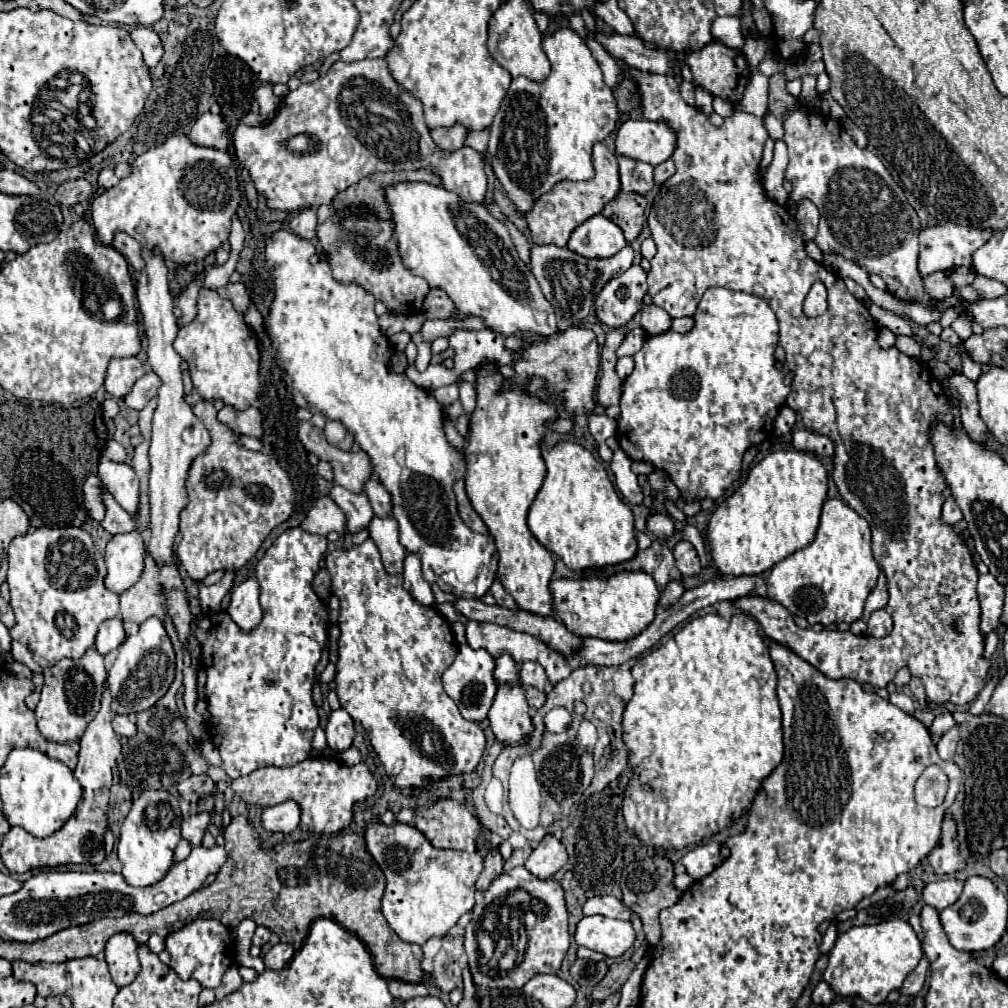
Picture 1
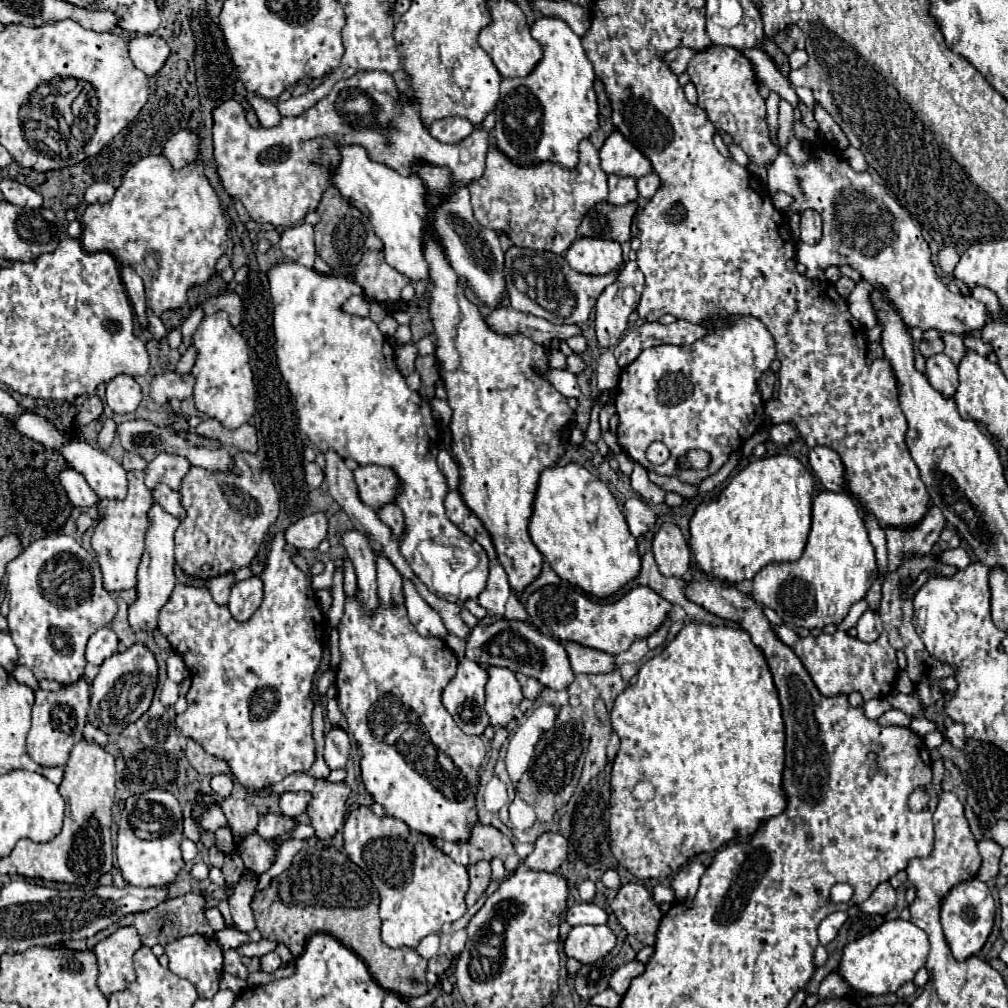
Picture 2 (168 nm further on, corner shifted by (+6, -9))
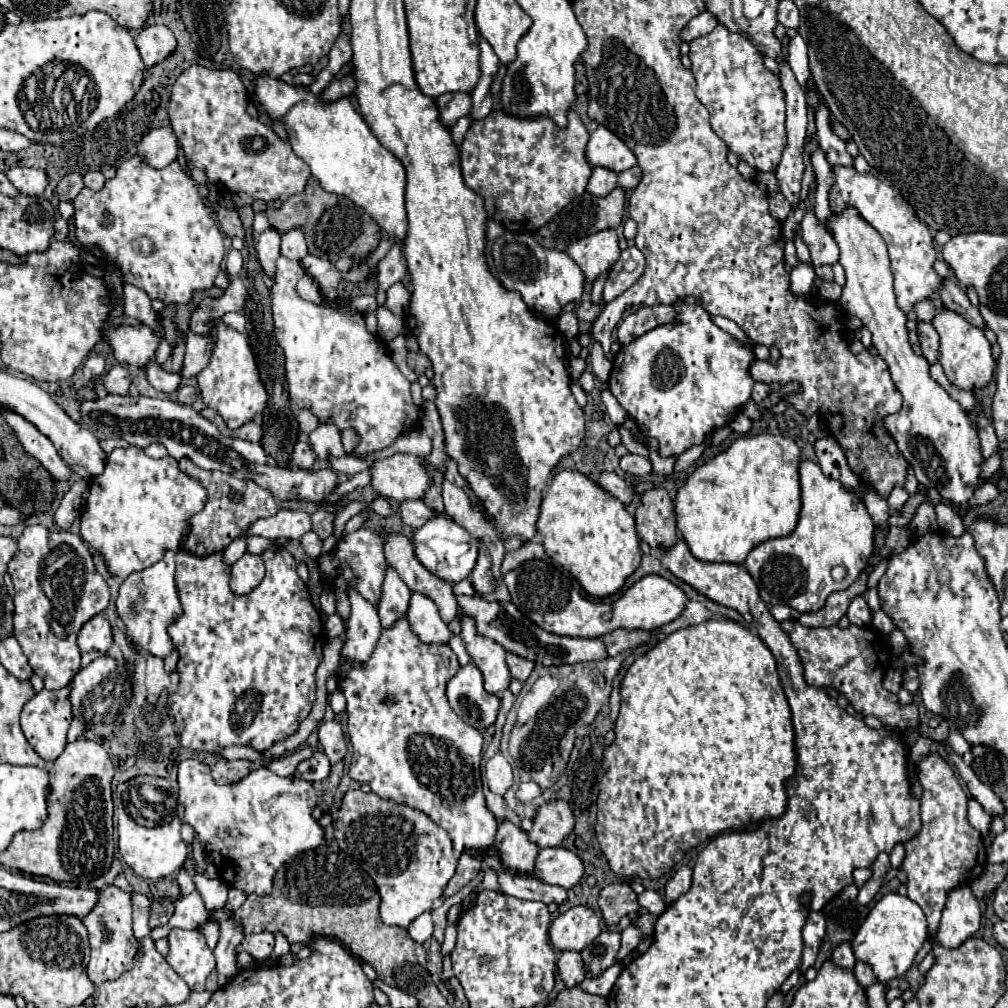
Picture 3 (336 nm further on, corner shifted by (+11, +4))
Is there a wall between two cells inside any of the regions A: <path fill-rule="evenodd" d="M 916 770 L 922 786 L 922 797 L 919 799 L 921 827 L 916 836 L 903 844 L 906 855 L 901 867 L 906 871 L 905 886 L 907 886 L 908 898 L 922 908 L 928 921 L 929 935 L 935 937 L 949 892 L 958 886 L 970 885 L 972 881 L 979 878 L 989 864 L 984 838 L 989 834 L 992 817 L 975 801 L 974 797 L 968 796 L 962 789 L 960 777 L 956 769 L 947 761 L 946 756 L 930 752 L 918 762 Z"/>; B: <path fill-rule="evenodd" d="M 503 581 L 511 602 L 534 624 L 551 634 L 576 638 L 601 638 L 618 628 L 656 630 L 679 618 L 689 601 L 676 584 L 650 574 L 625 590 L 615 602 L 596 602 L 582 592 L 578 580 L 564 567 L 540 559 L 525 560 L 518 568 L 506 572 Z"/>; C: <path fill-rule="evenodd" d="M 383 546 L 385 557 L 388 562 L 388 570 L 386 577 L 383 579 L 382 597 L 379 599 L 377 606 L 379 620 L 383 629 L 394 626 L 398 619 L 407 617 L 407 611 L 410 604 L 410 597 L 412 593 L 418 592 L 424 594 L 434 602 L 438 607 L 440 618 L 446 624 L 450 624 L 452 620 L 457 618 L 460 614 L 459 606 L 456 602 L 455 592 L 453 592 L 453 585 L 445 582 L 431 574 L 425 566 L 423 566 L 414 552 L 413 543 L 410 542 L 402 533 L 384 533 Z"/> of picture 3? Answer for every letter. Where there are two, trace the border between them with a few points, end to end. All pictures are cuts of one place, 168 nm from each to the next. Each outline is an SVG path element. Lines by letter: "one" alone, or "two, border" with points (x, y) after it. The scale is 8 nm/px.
A: two, border (969, 796), (966, 803), (966, 817), (983, 838)
B: one
C: two, border (389, 567), (399, 575), (413, 592)

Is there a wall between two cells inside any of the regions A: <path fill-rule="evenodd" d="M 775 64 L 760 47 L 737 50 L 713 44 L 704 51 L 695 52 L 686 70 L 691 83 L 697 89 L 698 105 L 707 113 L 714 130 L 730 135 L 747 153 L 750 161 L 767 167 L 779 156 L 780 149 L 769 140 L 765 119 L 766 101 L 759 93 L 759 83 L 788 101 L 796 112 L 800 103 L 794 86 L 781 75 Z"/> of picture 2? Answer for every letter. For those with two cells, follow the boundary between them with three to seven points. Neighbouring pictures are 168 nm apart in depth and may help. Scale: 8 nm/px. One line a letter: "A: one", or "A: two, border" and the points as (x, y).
A: two, border (742, 50), (742, 53), (753, 67), (758, 83)

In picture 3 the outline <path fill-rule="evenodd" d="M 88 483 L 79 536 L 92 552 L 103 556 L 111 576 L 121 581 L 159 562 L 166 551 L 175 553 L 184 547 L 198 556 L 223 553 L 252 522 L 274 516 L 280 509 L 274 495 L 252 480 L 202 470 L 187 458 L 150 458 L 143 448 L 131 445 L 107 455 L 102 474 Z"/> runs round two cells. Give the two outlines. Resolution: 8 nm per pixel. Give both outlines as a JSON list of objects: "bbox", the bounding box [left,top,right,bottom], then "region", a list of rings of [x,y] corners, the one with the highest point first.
[{"bbox":[79,445,208,581],"region":[[[128,445],[116,448],[107,455],[102,474],[90,478],[88,496],[83,512],[79,516],[79,536],[92,552],[100,553],[111,576],[121,581],[159,562],[166,551],[182,549],[190,529],[189,521],[194,514],[202,511],[208,499],[204,485],[197,478],[190,477],[179,468],[179,460],[171,458],[155,459],[147,456],[143,448]]]},{"bbox":[179,458,280,556],"region":[[[187,458],[179,460],[179,468],[190,477],[197,478],[208,494],[204,509],[194,514],[189,521],[190,529],[183,547],[191,554],[206,556],[214,552],[223,553],[230,542],[240,536],[252,522],[257,521],[258,518],[274,516],[280,509],[280,504],[277,499],[274,499],[274,495],[252,480],[242,480],[234,474],[226,474],[218,470],[202,470]]]}]

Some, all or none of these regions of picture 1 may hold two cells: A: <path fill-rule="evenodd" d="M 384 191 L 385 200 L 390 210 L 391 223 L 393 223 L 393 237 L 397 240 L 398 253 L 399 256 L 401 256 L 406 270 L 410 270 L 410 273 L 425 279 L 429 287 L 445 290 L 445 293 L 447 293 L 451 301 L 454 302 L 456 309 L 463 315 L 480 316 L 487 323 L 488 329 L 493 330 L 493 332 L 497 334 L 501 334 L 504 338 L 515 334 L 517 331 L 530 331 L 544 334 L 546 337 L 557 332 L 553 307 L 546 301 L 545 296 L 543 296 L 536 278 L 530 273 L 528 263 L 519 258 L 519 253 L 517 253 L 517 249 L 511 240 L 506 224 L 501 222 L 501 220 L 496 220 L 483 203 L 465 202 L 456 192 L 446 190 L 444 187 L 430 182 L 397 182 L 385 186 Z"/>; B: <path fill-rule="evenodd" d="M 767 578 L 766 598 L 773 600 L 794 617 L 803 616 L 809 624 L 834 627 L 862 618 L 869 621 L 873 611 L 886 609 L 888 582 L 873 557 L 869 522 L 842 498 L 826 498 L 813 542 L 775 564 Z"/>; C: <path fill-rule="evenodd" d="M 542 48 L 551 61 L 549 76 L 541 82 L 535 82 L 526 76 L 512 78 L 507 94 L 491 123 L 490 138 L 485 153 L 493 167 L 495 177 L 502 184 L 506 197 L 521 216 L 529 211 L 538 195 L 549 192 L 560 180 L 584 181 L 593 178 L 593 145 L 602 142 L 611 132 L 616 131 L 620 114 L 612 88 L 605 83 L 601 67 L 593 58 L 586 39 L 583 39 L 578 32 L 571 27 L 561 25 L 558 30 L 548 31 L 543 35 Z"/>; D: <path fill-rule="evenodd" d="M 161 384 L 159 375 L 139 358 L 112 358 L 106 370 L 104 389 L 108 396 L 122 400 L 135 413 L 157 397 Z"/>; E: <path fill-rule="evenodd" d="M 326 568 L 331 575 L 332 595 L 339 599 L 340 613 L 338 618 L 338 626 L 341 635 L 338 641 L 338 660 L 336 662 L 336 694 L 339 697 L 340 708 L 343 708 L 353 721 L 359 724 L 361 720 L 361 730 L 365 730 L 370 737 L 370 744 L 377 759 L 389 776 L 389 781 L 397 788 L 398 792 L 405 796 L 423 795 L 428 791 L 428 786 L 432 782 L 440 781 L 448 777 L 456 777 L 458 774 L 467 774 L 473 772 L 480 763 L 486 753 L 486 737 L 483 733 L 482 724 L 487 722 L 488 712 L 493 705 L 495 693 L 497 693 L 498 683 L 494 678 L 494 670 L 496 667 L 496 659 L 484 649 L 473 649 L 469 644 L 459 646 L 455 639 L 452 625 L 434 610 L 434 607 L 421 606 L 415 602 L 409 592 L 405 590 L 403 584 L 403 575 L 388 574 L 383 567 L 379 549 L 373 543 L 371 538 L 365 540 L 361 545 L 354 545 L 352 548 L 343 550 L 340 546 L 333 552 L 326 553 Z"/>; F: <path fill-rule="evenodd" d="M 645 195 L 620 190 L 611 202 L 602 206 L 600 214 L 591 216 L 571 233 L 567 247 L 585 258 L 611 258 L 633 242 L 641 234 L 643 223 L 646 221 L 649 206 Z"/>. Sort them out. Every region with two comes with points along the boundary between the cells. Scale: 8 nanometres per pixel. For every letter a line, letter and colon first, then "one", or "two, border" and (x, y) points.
A: one
B: two, border (882, 571), (866, 596), (862, 617)
C: one
D: two, border (147, 368), (134, 384), (123, 400)
E: two, border (459, 646), (453, 661), (441, 675), (441, 683), (458, 711), (467, 719), (481, 724)
F: two, border (600, 214), (608, 217), (621, 230), (627, 243)

